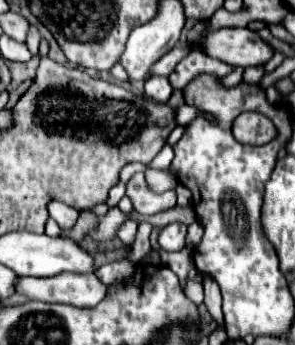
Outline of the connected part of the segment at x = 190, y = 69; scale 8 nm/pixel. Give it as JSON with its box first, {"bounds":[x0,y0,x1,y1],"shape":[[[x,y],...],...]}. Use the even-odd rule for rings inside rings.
{"bounds":[172,51,232,89],"shape":[[[192,51],[176,65],[176,69],[172,73],[172,87],[182,89],[188,85],[188,81],[192,81],[200,73],[214,73],[218,77],[226,77],[230,71],[232,71],[230,65],[226,65],[218,59],[212,59],[200,51]]]}

